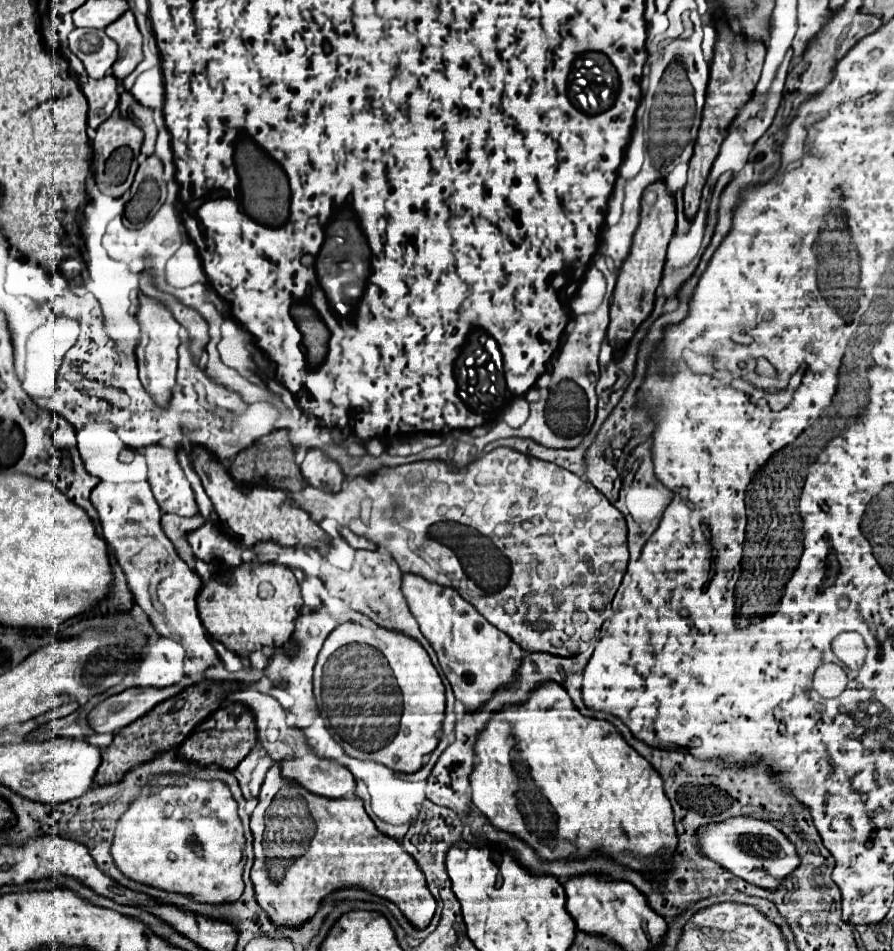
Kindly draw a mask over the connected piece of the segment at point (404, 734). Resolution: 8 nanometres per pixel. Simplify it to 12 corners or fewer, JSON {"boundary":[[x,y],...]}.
{"boundary":[[342,623],[318,655],[346,643],[382,651],[402,693],[394,739],[354,755],[416,773],[438,741],[444,683],[414,639]]}

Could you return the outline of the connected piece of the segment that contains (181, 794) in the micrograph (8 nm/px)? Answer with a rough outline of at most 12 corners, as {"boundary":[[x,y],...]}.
{"boundary":[[154,777],[116,827],[132,881],[198,903],[244,891],[222,781]]}

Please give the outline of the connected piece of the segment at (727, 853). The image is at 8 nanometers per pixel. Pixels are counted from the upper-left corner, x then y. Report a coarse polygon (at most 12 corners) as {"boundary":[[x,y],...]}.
{"boundary":[[768,821],[698,831],[706,857],[770,891],[800,863]]}

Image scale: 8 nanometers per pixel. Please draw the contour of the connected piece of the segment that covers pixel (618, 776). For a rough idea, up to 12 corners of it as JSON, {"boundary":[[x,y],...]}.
{"boundary":[[558,683],[492,713],[472,803],[542,861],[658,883],[662,777]]}

